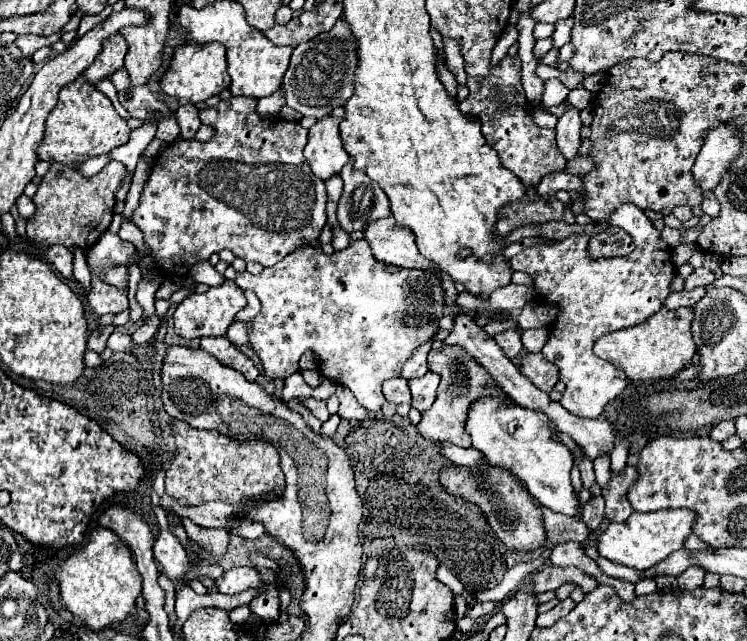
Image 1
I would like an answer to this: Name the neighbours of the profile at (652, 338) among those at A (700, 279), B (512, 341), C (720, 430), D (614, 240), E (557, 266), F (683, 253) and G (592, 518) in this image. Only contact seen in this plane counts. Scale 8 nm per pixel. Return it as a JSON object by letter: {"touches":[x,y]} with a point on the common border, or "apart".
{"A":"apart","B":"apart","C":"apart","D":"apart","E":{"touches":[616,330]},"F":"apart","G":"apart"}

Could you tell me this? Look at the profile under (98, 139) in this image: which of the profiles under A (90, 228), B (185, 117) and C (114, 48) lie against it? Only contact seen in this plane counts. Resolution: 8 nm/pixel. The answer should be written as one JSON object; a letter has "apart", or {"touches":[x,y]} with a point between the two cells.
{"A":{"touches":[63,164]},"B":"apart","C":{"touches":[88,81]}}

